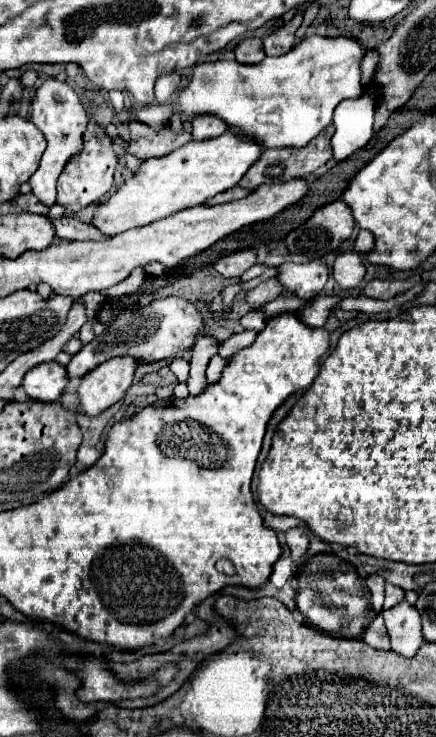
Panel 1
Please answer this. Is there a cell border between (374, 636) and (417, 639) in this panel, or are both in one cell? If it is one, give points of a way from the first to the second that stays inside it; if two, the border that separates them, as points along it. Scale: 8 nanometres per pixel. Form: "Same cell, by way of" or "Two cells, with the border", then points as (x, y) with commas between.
Two cells, with the border (381, 614), (386, 624), (389, 640), (391, 641), (391, 650)

